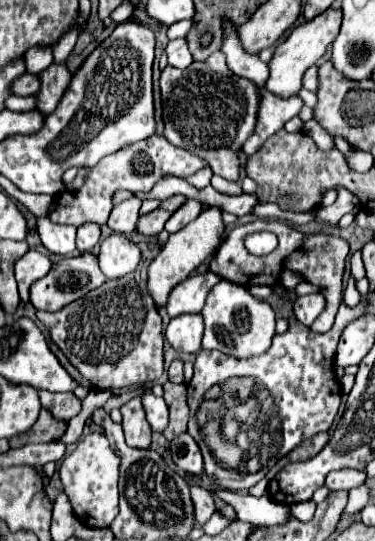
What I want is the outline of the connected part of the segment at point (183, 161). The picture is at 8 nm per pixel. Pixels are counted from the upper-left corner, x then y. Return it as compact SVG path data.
M153 135L145 141L133 143L129 147L125 147L123 151L115 153L115 155L107 155L105 159L101 159L85 177L85 183L79 191L65 191L57 197L57 209L49 215L49 219L53 223L67 223L67 225L83 225L85 221L103 225L107 223L107 217L111 213L111 195L119 189L127 189L131 193L137 191L151 191L153 185L165 175L171 173L175 177L187 177L193 175L195 171L199 171L201 167L205 167L207 163L195 155L191 155L189 151L171 145L163 135Z

